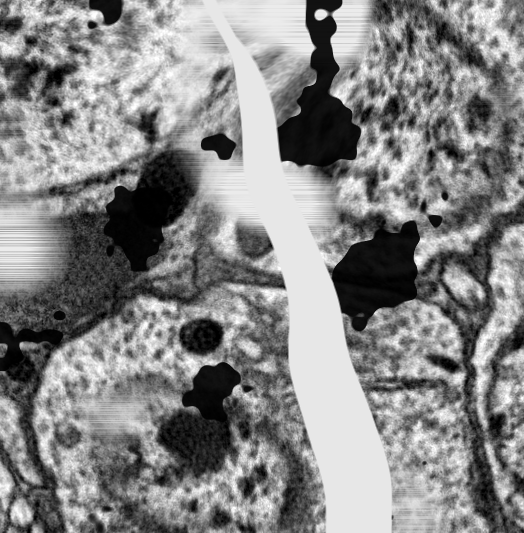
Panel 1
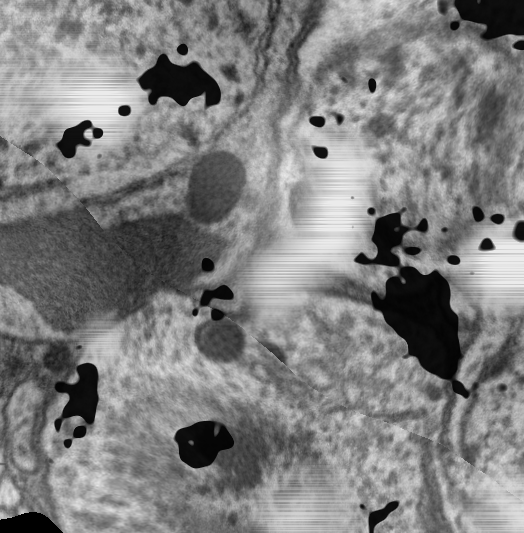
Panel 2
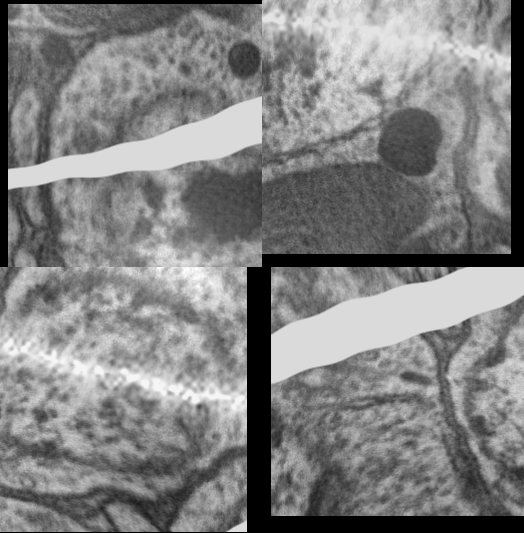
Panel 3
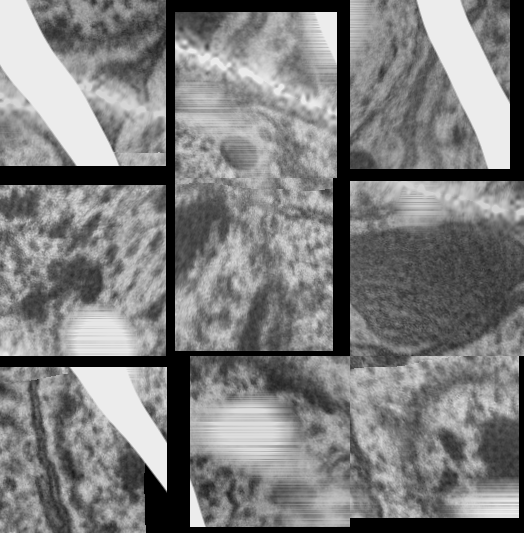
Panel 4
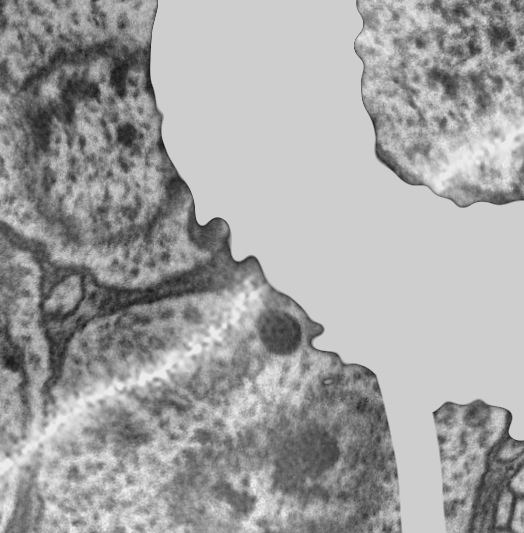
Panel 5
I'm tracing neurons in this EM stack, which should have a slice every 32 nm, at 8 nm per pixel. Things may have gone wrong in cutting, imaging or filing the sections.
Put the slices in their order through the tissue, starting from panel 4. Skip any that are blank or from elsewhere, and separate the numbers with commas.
4, 3, 1, 2, 5

